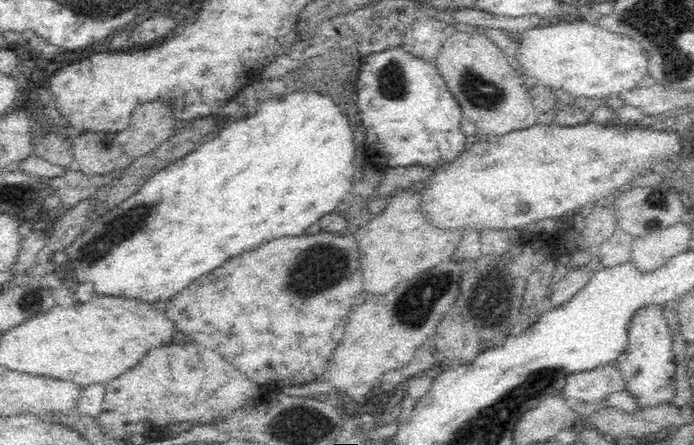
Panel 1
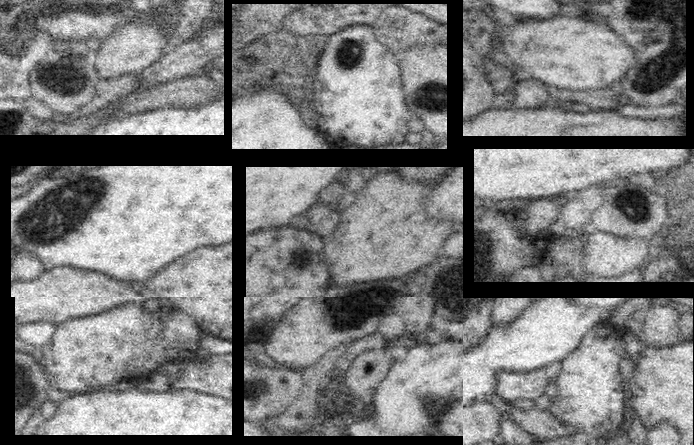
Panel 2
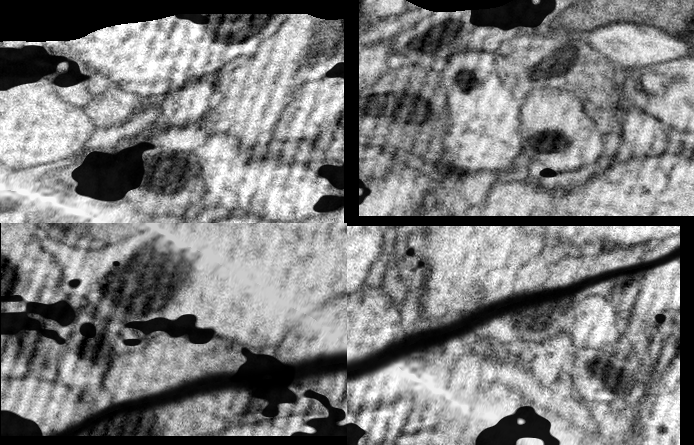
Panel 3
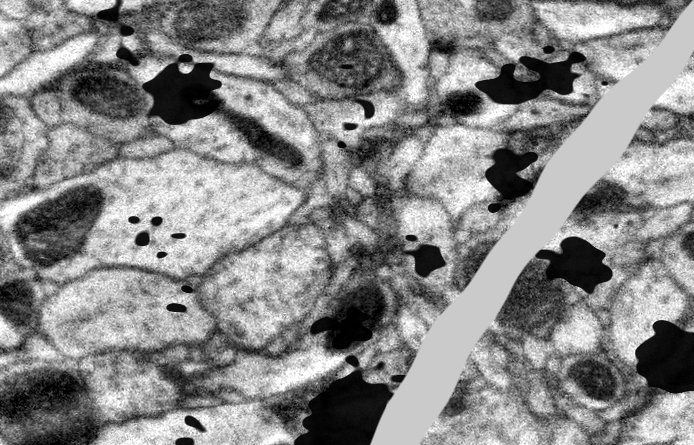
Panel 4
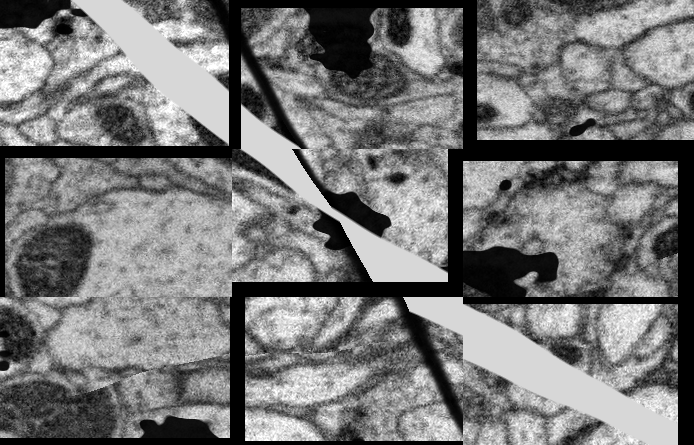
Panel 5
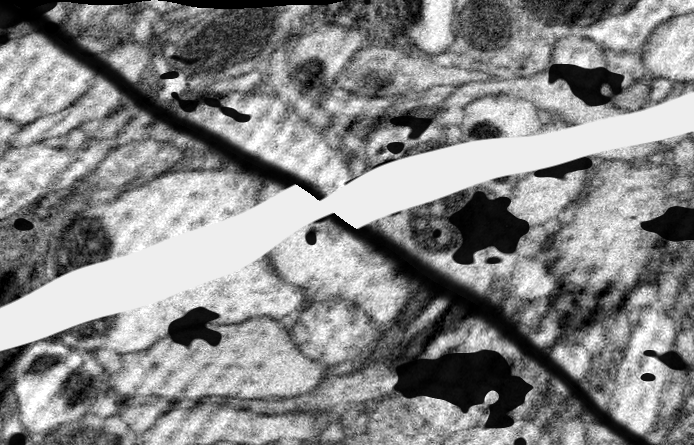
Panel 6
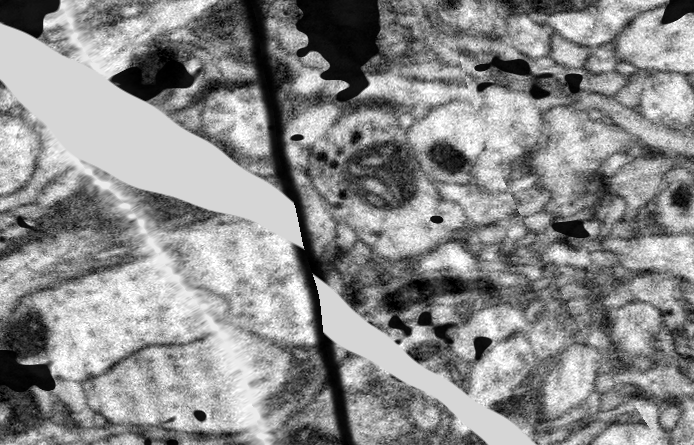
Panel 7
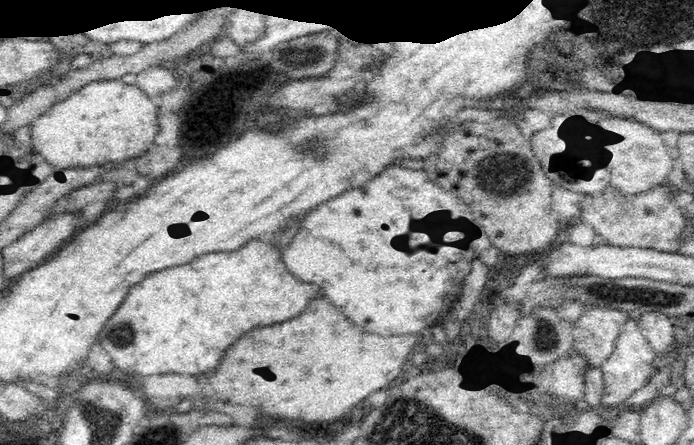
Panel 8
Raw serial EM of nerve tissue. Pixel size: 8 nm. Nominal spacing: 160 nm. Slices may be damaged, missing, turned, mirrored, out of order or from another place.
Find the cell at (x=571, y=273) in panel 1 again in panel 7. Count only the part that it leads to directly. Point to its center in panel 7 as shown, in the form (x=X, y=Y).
(x=484, y=329)

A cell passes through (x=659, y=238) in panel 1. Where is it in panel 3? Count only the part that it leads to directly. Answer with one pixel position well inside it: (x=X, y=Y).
(x=668, y=285)

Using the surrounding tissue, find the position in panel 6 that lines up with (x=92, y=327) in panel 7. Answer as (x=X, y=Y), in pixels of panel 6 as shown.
(x=152, y=310)

